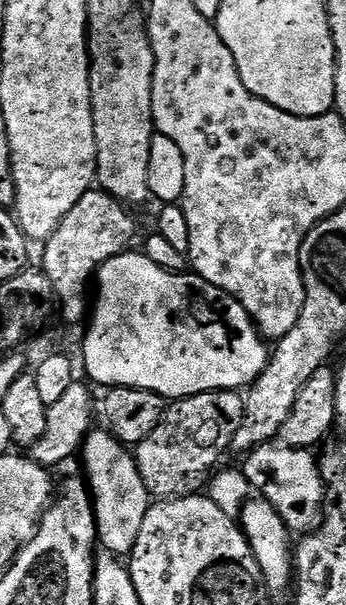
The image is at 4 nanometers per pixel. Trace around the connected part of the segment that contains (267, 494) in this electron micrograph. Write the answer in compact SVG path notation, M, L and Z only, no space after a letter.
M271 442L268 444L261 444L251 450L251 452L245 453L243 464L240 464L240 471L248 478L251 489L256 490L257 495L263 500L267 500L272 507L280 514L280 518L286 524L286 527L290 529L294 534L309 534L314 532L319 524L322 522L322 505L326 503L326 483L322 481L322 469L320 467L320 460L317 455L309 448L289 448L287 444L281 442Z

